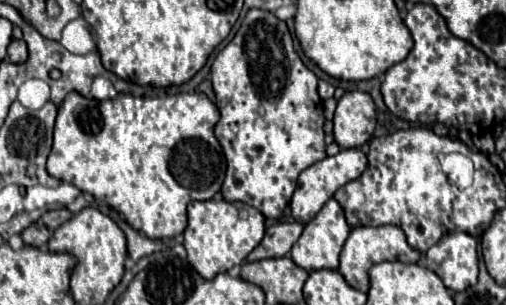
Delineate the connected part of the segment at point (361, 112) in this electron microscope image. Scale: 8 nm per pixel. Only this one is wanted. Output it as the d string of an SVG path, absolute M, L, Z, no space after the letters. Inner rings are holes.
M350 91L338 101L334 113L334 141L342 149L354 149L370 141L376 127L374 101L364 91Z

